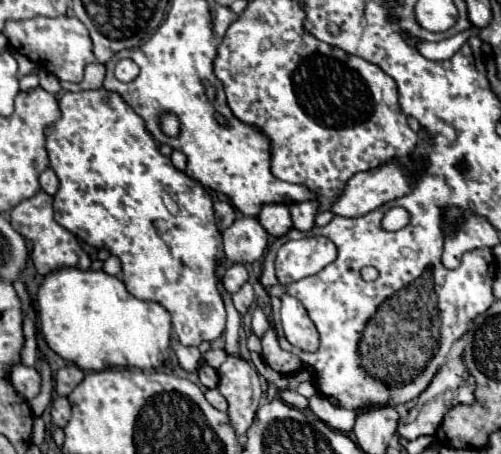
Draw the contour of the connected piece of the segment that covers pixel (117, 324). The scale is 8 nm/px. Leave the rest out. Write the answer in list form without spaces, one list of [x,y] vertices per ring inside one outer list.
[[[73,268],[49,274],[37,294],[43,336],[53,352],[81,370],[135,366],[159,370],[169,360],[171,314],[157,302],[131,296],[125,284],[103,270],[79,272]]]

